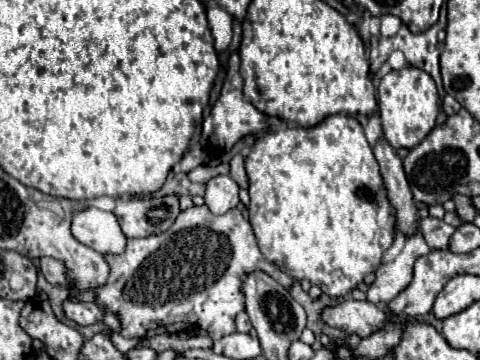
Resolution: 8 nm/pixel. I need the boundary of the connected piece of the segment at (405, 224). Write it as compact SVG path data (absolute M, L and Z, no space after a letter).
M384 138L374 146L374 156L378 160L380 174L388 190L388 200L396 212L396 232L412 236L418 230L418 216L416 216L418 208L414 204L408 180L404 176L402 160Z

